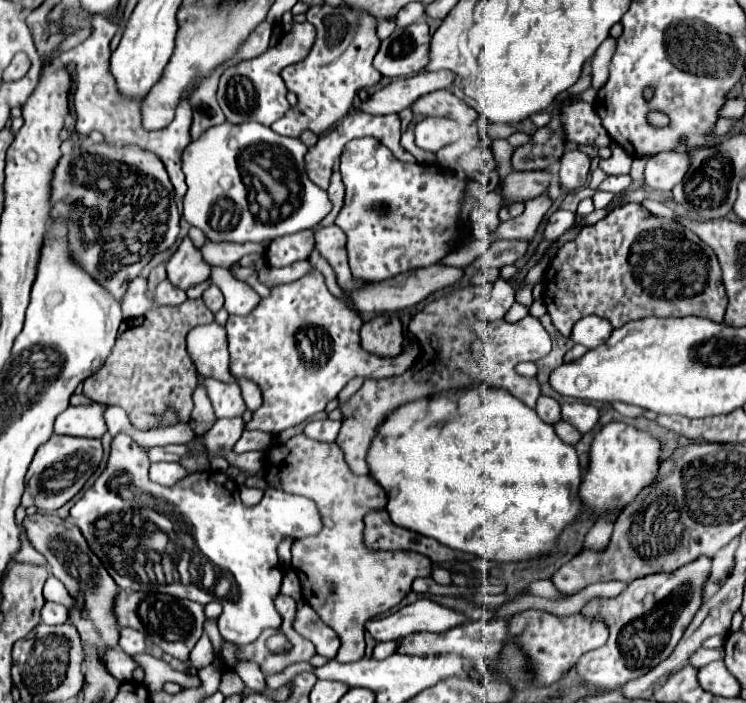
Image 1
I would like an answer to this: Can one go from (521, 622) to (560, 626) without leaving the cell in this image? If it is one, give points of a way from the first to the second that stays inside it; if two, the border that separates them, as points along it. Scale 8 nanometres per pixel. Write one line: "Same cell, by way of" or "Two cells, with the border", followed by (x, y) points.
Same cell, by way of (543, 631)

